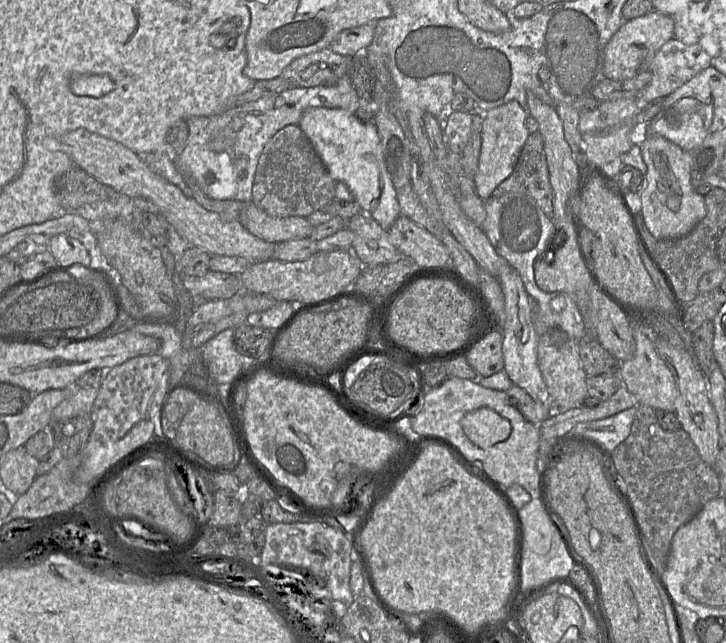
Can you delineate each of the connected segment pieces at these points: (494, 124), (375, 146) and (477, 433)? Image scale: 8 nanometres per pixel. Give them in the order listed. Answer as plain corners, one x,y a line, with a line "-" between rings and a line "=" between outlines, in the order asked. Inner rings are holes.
515,100
493,108
482,115
481,150
473,181
477,195
482,200
487,200
492,197
498,185
513,172
530,132
526,128
528,112
=
311,107
304,111
298,126
313,145
330,176
348,187
363,212
371,214
384,229
388,229
401,215
401,209
385,166
375,124
361,121
343,109
=
490,408
467,413
461,427
473,444
484,449
506,441
512,432
510,422

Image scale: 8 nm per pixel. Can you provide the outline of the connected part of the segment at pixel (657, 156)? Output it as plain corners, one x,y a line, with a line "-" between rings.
650,135
640,145
647,166
647,186
640,195
643,220
658,240
688,235
706,215
704,196
697,193
690,178
690,157
668,139

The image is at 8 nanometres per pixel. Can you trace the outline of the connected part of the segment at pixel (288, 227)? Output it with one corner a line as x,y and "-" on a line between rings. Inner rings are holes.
253,201
245,205
239,216
241,224
254,236
273,243
309,238
314,226
304,217
275,217
259,209

